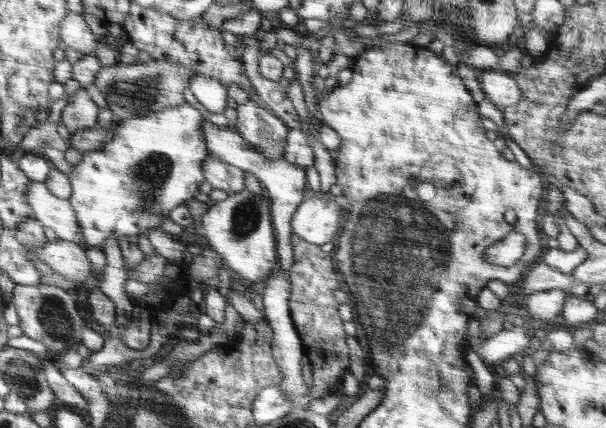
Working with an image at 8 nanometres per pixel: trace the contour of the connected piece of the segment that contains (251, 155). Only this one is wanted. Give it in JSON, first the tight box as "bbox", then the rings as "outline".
{"bbox":[202,120,307,271],"outline":[[[208,120],[202,122],[202,133],[204,133],[204,143],[206,143],[206,149],[208,154],[218,157],[219,160],[224,160],[242,171],[250,172],[256,176],[257,180],[260,180],[264,190],[266,190],[266,196],[271,199],[270,212],[272,222],[277,235],[277,267],[284,269],[284,271],[290,271],[294,264],[294,257],[292,252],[292,216],[294,212],[298,210],[298,206],[304,200],[302,192],[307,188],[307,168],[297,166],[287,162],[283,157],[278,160],[274,158],[264,157],[260,151],[256,151],[256,147],[246,141],[238,129],[234,127],[226,126],[219,127],[214,125]]]}

